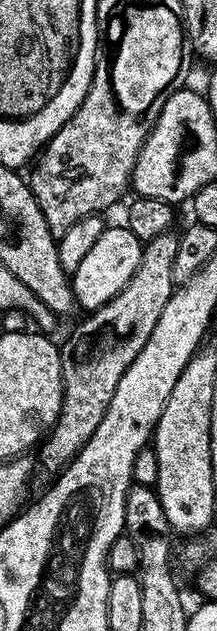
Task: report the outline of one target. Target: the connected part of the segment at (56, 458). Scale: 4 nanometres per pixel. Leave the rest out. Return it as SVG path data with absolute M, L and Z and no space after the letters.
M172 231L160 234L152 241L143 242L140 250L140 262L134 271L134 275L130 279L130 283L126 283L126 287L122 287L122 291L118 295L114 295L114 299L110 299L102 307L91 310L91 312L85 316L88 318L69 335L68 342L66 342L65 345L61 344L59 346L62 383L64 384L64 406L60 409L60 414L58 415L55 425L52 426L47 436L43 438L42 446L44 445L44 447L40 451L40 461L38 457L39 468L41 465L42 468L49 469L52 475L59 474L80 454L82 447L90 439L90 435L94 435L94 431L98 431L98 423L102 423L102 415L106 415L106 407L110 407L110 399L114 399L114 387L118 387L118 379L122 379L126 367L130 367L130 363L134 363L134 355L138 355L138 351L142 351L142 347L146 347L146 339L150 339L150 331L154 331L154 326L158 323L158 315L162 315L162 307L166 307L166 303L170 299L170 295L174 288L172 284L172 280L174 279L174 255L178 255L179 242L179 236Z

